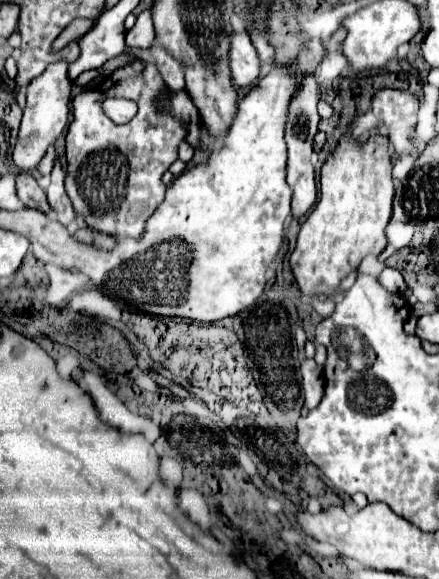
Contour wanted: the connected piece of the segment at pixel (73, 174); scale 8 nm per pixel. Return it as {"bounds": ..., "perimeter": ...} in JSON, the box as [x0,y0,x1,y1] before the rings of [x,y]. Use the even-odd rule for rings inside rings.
{"bounds":[66,61,186,241],"perimeter":[[[134,61],[134,63],[128,63],[120,69],[116,69],[112,75],[108,75],[100,87],[92,89],[92,91],[82,91],[74,97],[74,101],[72,101],[74,121],[70,123],[70,129],[66,135],[66,159],[68,159],[66,193],[74,205],[76,215],[84,219],[88,229],[110,235],[116,241],[122,237],[138,237],[144,231],[146,219],[164,201],[166,185],[162,183],[160,177],[178,159],[178,145],[182,141],[186,141],[184,121],[172,113],[168,103],[162,101],[168,93],[170,93],[170,89],[164,83],[164,79],[154,63]],[[110,95],[132,99],[138,105],[138,113],[134,115],[134,119],[130,123],[114,125],[104,115],[100,103]]]}

